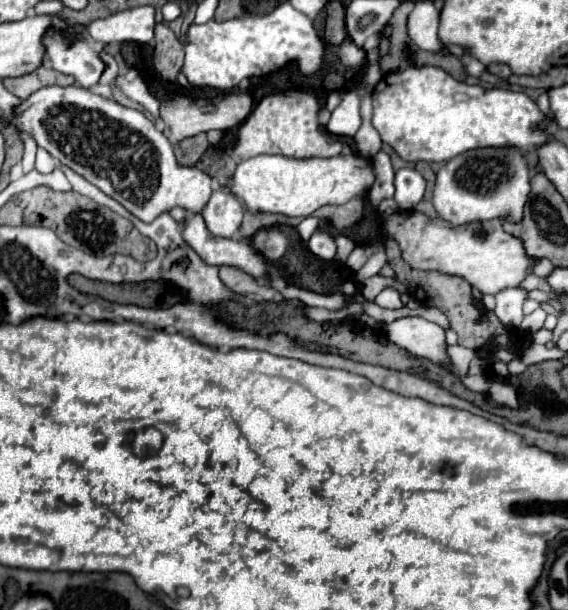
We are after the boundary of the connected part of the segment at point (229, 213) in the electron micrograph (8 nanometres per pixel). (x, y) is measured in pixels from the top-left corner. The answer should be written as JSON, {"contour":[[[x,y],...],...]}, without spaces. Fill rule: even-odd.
{"contour":[[[219,188],[211,194],[203,218],[213,236],[233,238],[243,220],[243,206],[231,196],[231,192],[227,192],[227,188]]]}

